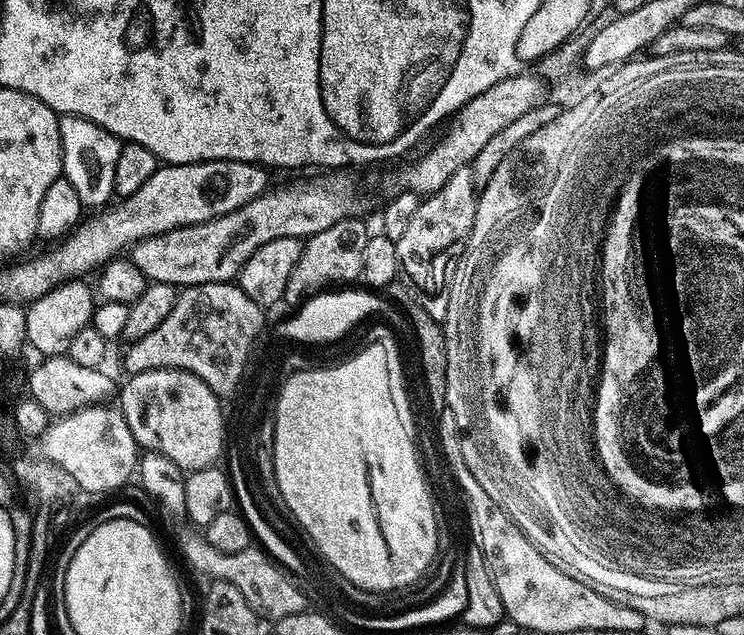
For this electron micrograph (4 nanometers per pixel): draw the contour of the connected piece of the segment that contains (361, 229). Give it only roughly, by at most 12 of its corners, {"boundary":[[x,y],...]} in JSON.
{"boundary":[[347,218],[307,237],[283,303],[360,280],[370,229]]}

